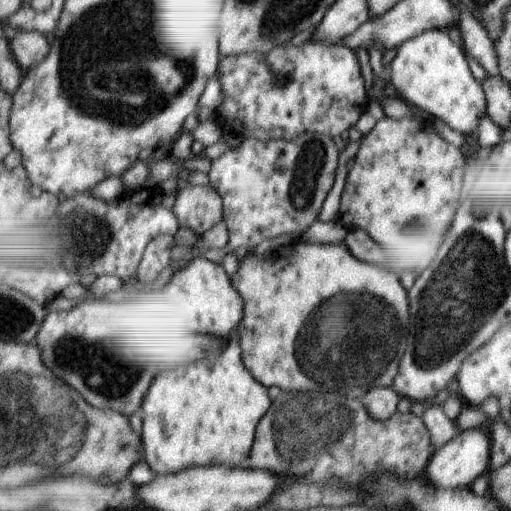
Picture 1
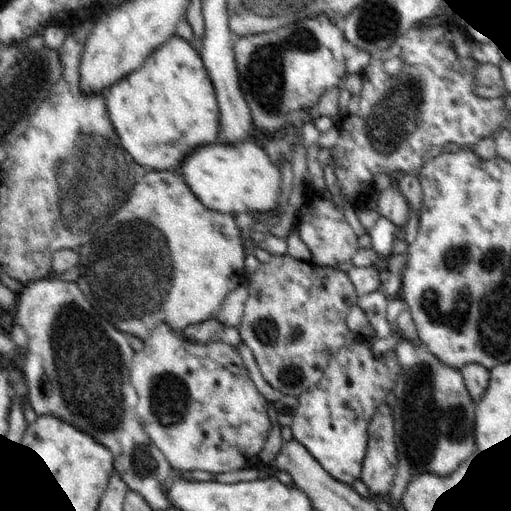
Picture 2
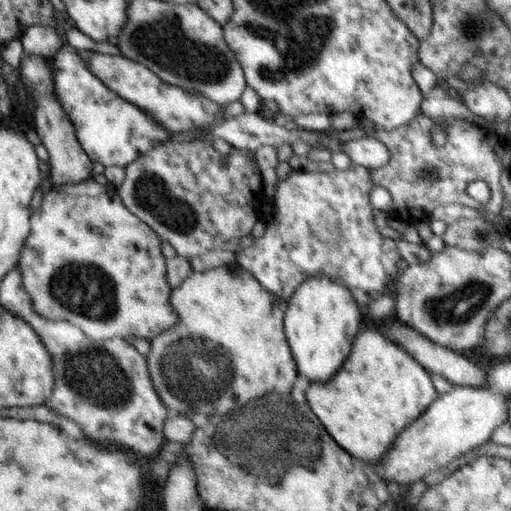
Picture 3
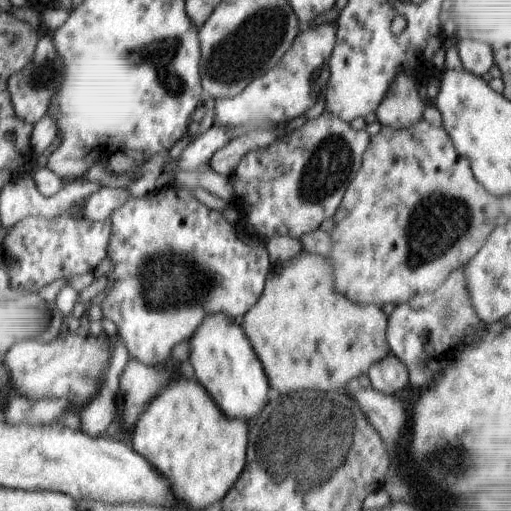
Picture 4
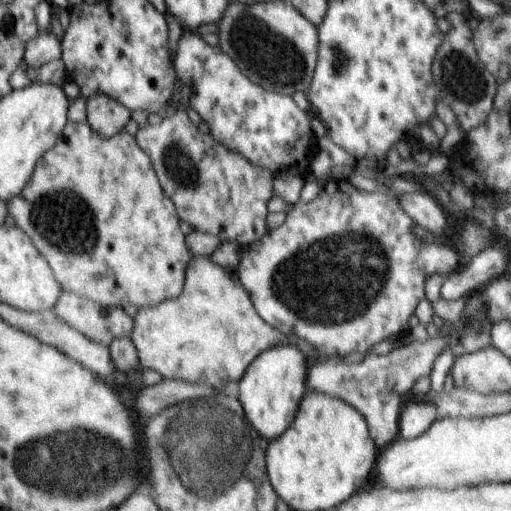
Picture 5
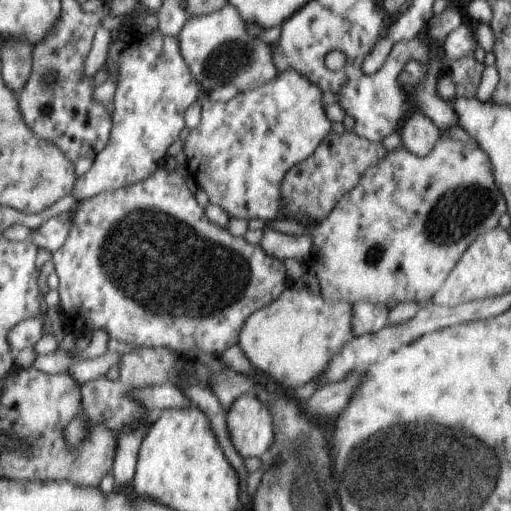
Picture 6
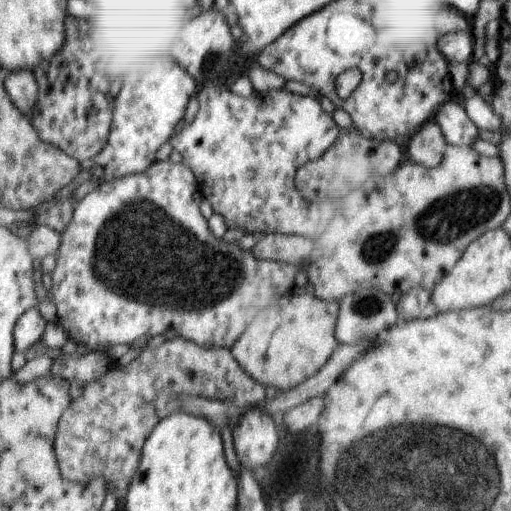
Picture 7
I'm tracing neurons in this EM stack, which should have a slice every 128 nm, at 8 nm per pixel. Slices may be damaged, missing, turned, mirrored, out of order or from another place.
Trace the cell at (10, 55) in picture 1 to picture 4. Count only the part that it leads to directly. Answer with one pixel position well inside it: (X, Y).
(32, 88)

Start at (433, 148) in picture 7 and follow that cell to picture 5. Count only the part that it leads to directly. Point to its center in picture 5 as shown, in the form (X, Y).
(105, 117)

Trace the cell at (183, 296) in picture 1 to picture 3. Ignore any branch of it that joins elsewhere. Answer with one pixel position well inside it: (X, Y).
(321, 317)

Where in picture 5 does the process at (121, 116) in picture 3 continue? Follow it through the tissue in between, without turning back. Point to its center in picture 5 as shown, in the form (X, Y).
(119, 49)

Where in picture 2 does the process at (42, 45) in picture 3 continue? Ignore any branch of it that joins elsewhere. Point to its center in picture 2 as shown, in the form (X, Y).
(433, 432)

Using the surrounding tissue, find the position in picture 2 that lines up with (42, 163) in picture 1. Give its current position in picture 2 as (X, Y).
(466, 156)

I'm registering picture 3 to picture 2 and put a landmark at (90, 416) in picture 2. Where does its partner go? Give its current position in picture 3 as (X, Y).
(47, 355)

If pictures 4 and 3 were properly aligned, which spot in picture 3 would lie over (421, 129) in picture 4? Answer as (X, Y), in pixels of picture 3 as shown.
(55, 197)

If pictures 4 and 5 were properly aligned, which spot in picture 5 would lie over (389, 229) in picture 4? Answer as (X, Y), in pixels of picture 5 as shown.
(121, 229)

